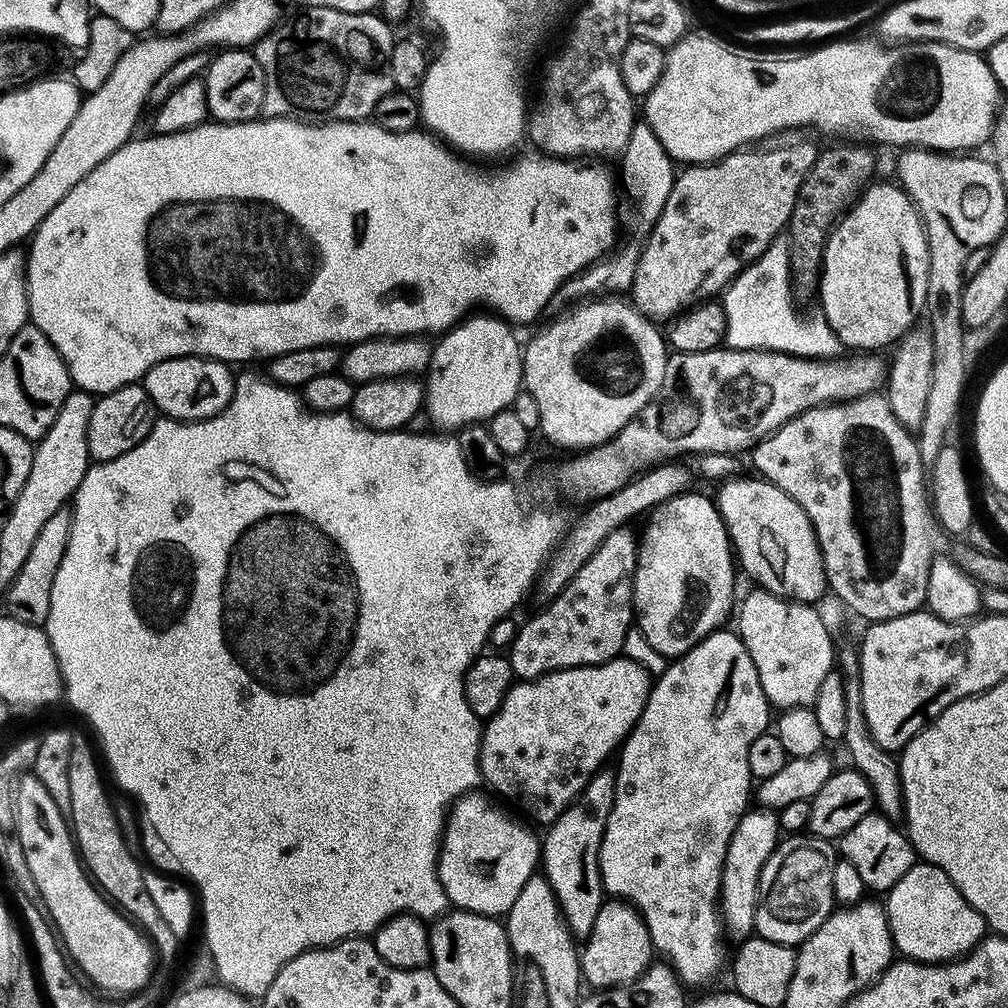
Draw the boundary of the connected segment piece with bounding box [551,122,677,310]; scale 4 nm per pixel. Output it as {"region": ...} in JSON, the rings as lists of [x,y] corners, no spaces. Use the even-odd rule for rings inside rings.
{"region":[[[643,122],[632,125],[632,133],[628,145],[623,150],[624,159],[624,188],[628,191],[628,198],[634,208],[632,212],[632,236],[625,248],[617,247],[606,256],[601,256],[596,263],[583,268],[576,276],[572,276],[552,296],[551,307],[564,310],[586,300],[598,300],[601,296],[624,296],[631,293],[634,274],[638,266],[640,252],[644,249],[645,237],[658,222],[662,214],[662,206],[666,206],[666,198],[670,198],[672,184],[677,173],[672,172],[674,161],[666,154],[658,134],[650,130],[650,126]],[[620,248],[620,249],[619,249]]]}

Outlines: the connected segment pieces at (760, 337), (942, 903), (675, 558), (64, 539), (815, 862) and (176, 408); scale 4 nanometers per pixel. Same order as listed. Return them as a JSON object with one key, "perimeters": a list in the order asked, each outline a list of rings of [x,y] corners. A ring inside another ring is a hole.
{"perimeters":[[[[783,239],[775,240],[728,285],[722,305],[728,323],[726,344],[729,348],[785,352],[788,356],[802,356],[809,360],[831,360],[841,355],[842,345],[832,328],[812,328],[810,321],[796,313],[798,304],[788,270],[788,246]]],[[[917,862],[886,894],[892,947],[905,960],[942,964],[967,956],[986,935],[982,914],[962,898],[958,886],[933,864]]],[[[689,490],[684,493],[682,496],[675,496],[674,498],[670,498],[665,504],[658,504],[655,508],[652,509],[650,515],[647,517],[648,525],[644,528],[644,536],[642,532],[642,539],[639,541],[638,544],[638,555],[636,557],[636,577],[634,578],[634,582],[632,583],[632,607],[634,609],[634,620],[635,623],[638,625],[640,624],[640,632],[642,635],[644,635],[644,640],[646,643],[649,644],[650,647],[653,648],[654,651],[657,652],[660,656],[668,656],[667,658],[675,658],[677,656],[685,656],[686,653],[692,649],[694,645],[696,645],[698,642],[702,642],[707,636],[710,635],[710,633],[717,631],[721,627],[720,624],[723,622],[724,619],[731,617],[734,612],[734,605],[737,603],[738,600],[738,592],[736,596],[736,572],[738,576],[738,568],[737,565],[734,563],[734,549],[729,541],[728,538],[728,527],[724,525],[724,519],[720,517],[720,509],[717,507],[715,503],[712,504],[710,501],[707,500],[704,496],[699,496],[698,493],[696,493],[696,490]]],[[[62,507],[50,518],[42,530],[38,530],[38,538],[34,538],[34,546],[30,546],[30,554],[26,562],[22,562],[22,570],[6,589],[8,595],[7,615],[24,623],[44,626],[48,623],[50,614],[50,590],[54,590],[54,574],[58,574],[58,566],[62,566],[62,558],[66,554],[66,546],[70,542],[72,529],[72,513],[67,507]]],[[[792,834],[781,839],[760,875],[755,935],[770,942],[799,946],[807,936],[814,934],[834,911],[833,873],[837,859],[837,849],[817,836]]],[[[179,356],[158,362],[158,366],[154,366],[144,375],[142,383],[161,417],[185,422],[208,420],[211,416],[217,416],[232,401],[234,372],[225,361],[212,360],[209,356]]]]}

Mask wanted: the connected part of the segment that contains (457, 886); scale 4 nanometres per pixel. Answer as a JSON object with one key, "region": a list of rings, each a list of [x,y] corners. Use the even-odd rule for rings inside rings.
{"region":[[[473,790],[460,797],[448,809],[448,815],[444,822],[444,830],[440,838],[440,858],[436,861],[436,872],[440,876],[442,886],[448,895],[449,905],[455,906],[457,909],[464,909],[472,911],[474,914],[503,917],[510,910],[510,906],[514,906],[514,898],[518,898],[518,894],[522,894],[522,886],[526,886],[526,882],[537,871],[538,865],[541,863],[540,849],[542,847],[541,841],[536,840],[519,824],[516,820],[511,820],[502,809],[496,804],[491,804],[484,796],[479,796],[479,791]]]}

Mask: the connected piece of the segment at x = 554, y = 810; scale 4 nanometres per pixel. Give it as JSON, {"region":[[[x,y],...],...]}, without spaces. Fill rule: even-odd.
{"region":[[[621,654],[612,660],[590,666],[578,666],[577,668],[563,668],[557,672],[548,672],[537,680],[522,680],[513,683],[509,688],[506,698],[500,709],[490,717],[487,717],[480,734],[480,775],[483,783],[489,784],[500,796],[505,796],[512,804],[517,804],[532,820],[537,820],[541,826],[553,824],[562,813],[570,807],[572,801],[580,795],[581,790],[590,782],[590,778],[596,772],[605,767],[608,759],[613,759],[614,753],[623,745],[632,732],[632,728],[638,722],[642,710],[646,706],[648,696],[652,692],[653,677],[648,677],[648,672],[636,660],[627,660],[627,655]]]}

